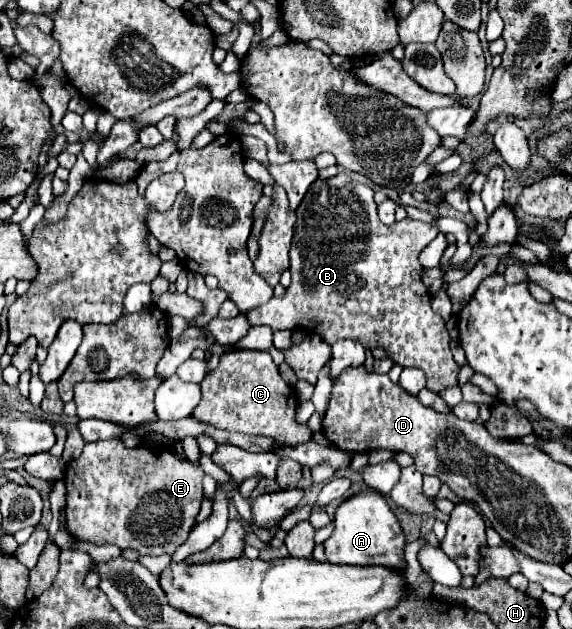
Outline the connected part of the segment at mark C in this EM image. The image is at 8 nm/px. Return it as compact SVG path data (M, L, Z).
M228 351L220 357L220 365L202 381L202 401L192 417L218 429L268 435L280 443L298 445L310 441L312 431L294 421L296 407L296 391L280 377L270 353Z

